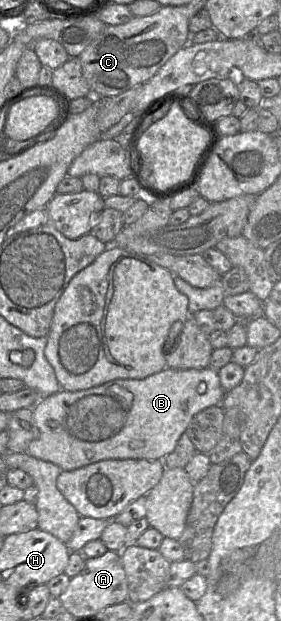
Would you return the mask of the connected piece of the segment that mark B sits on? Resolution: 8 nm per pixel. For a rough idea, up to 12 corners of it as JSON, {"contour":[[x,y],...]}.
{"contour":[[166,367],[41,397],[26,454],[74,470],[163,459],[220,405],[218,371]]}

